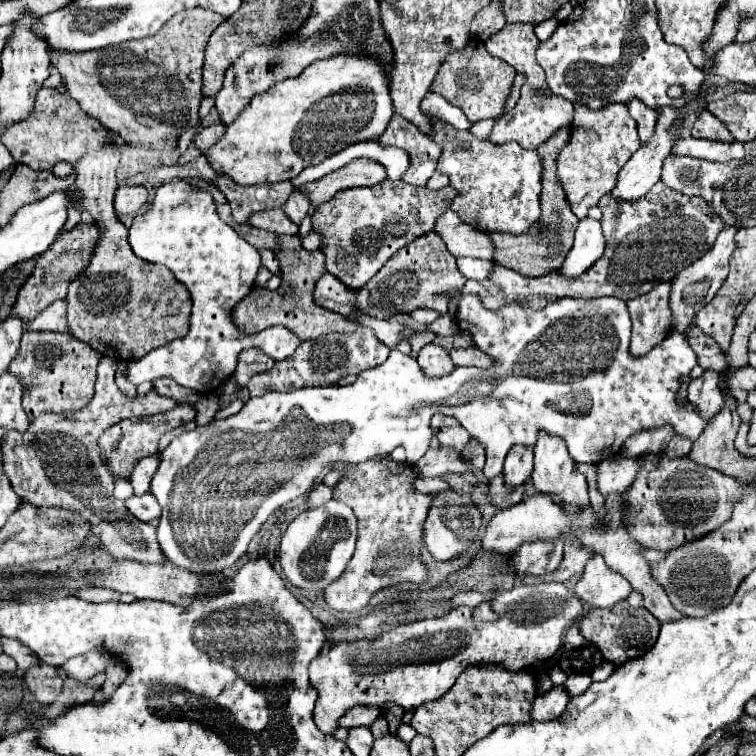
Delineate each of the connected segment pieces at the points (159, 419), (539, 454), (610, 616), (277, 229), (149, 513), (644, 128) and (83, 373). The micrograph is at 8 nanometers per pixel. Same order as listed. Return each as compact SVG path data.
M176 405L172 411L168 413L160 413L160 415L148 415L148 417L136 417L136 419L126 419L120 421L112 427L106 429L106 433L102 433L98 437L98 447L100 453L104 457L104 461L108 463L108 469L114 477L128 477L132 475L132 469L136 467L136 461L140 461L140 457L148 457L148 455L158 455L158 441L160 437L170 431L176 429L180 425L186 425L188 421L192 421L196 415L194 407L190 405Z
M540 433L538 443L534 447L534 471L532 471L530 483L538 493L550 495L554 499L554 503L562 505L568 513L578 513L580 509L590 505L586 477L576 471L576 461L572 461L572 457L564 445L564 439L560 439L560 437Z
M620 601L612 609L590 609L580 621L582 637L594 643L600 649L602 657L614 665L622 665L652 649L652 645L658 639L658 631L660 621L656 621L656 617L652 617L644 607L630 607L628 601Z
M282 209L252 213L252 217L248 217L246 223L254 225L258 229L264 229L264 231L278 233L278 235L298 235L298 227L286 217L286 213Z
M146 493L146 495L140 495L140 497L138 497L138 495L130 497L130 499L126 501L126 509L128 509L136 519L140 519L140 521L144 521L144 523L150 523L150 521L158 519L160 513L162 513L162 509L160 509L156 497L152 497L152 493Z
M634 99L630 105L630 115L636 119L638 123L638 137L640 137L640 143L648 143L648 139L652 137L654 129L656 129L656 119L658 119L658 113L648 109L646 105L642 105L638 99Z
M24 333L20 341L20 351L10 363L10 371L22 381L24 397L22 407L28 417L40 413L66 413L78 411L90 403L96 381L96 365L100 363L100 353L92 351L86 343L64 333Z

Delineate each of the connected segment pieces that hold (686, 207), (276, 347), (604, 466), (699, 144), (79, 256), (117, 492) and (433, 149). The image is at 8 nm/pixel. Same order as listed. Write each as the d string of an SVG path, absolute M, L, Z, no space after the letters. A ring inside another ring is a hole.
M662 181L636 201L616 201L612 195L604 195L598 207L602 209L600 223L608 245L604 255L580 279L562 279L556 271L544 277L524 277L498 265L488 279L466 281L462 293L476 293L488 309L498 309L510 301L524 301L540 309L540 305L544 307L556 297L618 297L628 301L652 291L658 283L670 281L684 267L700 259L726 227L700 197L676 193Z
M184 180L160 185L150 209L134 217L128 243L142 261L166 265L174 277L186 285L194 303L186 337L156 347L128 365L128 379L134 385L170 377L182 387L198 393L212 393L232 377L242 349L258 347L268 357L282 361L292 357L300 345L300 339L280 325L266 327L258 333L244 333L232 321L234 307L254 287L254 277L260 269L260 253L218 217L209 193Z
M608 457L596 463L596 489L602 495L624 493L640 471L640 461L634 457Z
M688 137L688 139L676 141L674 153L690 155L696 159L706 159L706 161L730 161L730 159L742 159L744 157L744 145L738 141L720 143L720 141Z
M94 223L92 225L76 225L74 229L62 233L52 243L52 249L48 249L48 253L42 253L36 259L36 267L34 267L32 275L28 277L28 281L22 285L18 301L14 305L14 313L24 323L32 321L42 309L46 309L56 299L66 299L68 285L88 267L88 261L92 259L92 253L94 253L94 247L98 243L98 237L100 237L100 229Z
M114 479L114 497L126 501L132 495L132 485L128 479Z
M398 113L392 115L392 119L390 119L386 131L380 135L378 143L382 147L398 147L408 153L410 167L404 173L404 177L400 177L404 183L424 187L426 181L436 171L440 147L432 139L428 139L428 135L420 133L420 129L416 129L416 125L412 125Z

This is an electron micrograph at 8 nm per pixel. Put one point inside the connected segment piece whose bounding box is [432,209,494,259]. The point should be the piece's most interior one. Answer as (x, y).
(461, 240)

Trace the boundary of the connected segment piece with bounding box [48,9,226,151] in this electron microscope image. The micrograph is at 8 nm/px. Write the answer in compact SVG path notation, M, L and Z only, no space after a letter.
M188 9L172 17L160 33L126 41L114 47L94 49L88 53L56 53L56 49L48 49L52 65L60 71L68 95L78 101L80 109L92 117L96 117L104 127L118 133L130 147L146 147L146 149L176 149L180 135L188 127L200 125L198 109L202 101L202 65L204 65L204 47L212 31L224 21L218 13L208 9Z

